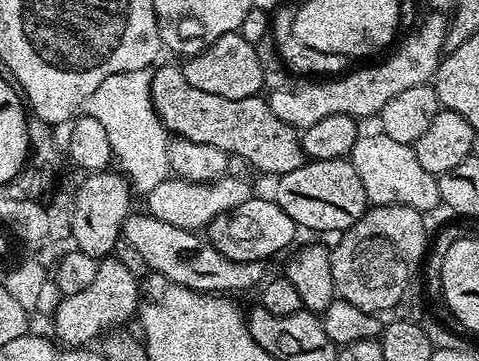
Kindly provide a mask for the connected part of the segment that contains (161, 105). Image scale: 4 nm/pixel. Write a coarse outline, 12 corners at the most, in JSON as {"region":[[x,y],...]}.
{"region":[[152,73],[170,133],[272,178],[305,163],[300,133],[262,95],[234,100]]}

